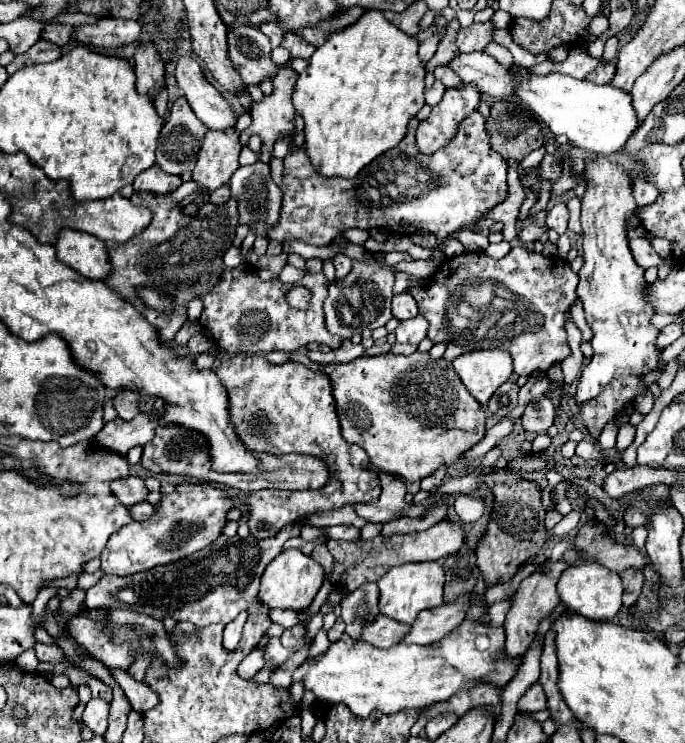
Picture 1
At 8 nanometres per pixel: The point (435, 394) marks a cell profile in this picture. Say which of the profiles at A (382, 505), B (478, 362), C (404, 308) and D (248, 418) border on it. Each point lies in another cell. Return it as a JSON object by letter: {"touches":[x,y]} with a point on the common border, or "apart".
{"A":{"touches":[394,475]},"B":{"touches":[465,387]},"C":"apart","D":{"touches":[338,419]}}

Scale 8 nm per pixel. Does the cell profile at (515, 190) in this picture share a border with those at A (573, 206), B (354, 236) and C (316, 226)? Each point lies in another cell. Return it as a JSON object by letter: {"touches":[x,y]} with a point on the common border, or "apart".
{"A":"apart","B":"apart","C":{"touches":[507,192]}}

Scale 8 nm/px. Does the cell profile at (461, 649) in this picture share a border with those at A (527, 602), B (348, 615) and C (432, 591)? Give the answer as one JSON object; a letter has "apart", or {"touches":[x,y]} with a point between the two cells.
{"A":{"touches":[505,647]},"B":{"touches":[351,637]},"C":"apart"}

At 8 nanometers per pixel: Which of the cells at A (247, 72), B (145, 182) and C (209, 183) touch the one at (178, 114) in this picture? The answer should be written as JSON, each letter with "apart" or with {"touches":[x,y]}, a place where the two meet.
{"A":"apart","B":{"touches":[165,171]},"C":{"touches":[199,150]}}

